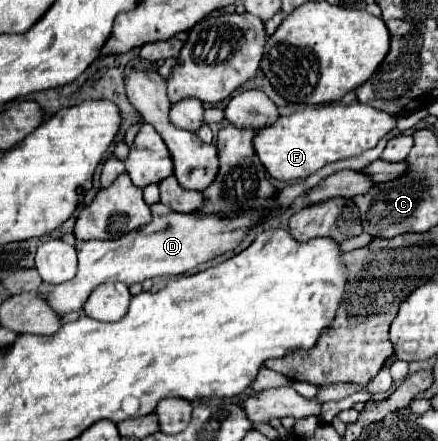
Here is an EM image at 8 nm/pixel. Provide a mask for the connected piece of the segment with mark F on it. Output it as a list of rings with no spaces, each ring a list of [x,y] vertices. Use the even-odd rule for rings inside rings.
[[[361,103],[306,105],[291,115],[277,119],[273,127],[265,127],[265,131],[257,131],[253,139],[253,147],[263,167],[273,179],[295,181],[295,179],[307,179],[311,173],[319,171],[327,163],[335,163],[339,159],[361,155],[363,151],[373,149],[377,141],[385,133],[389,133],[395,125],[397,125],[397,117]]]

